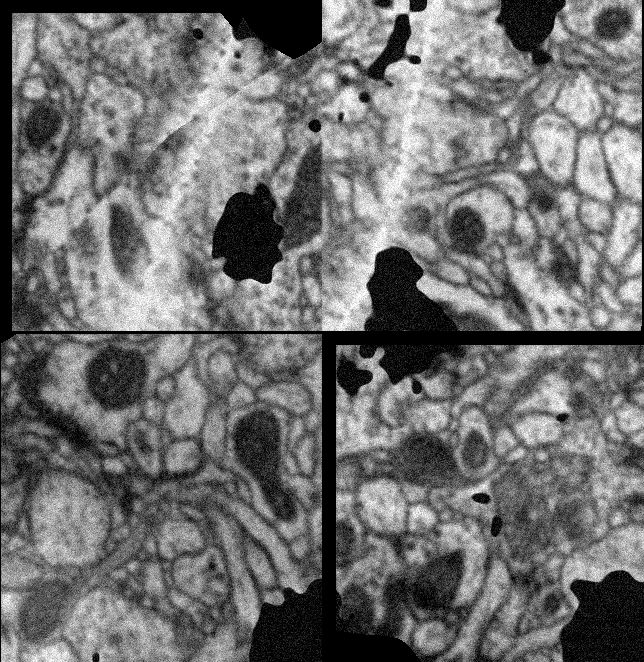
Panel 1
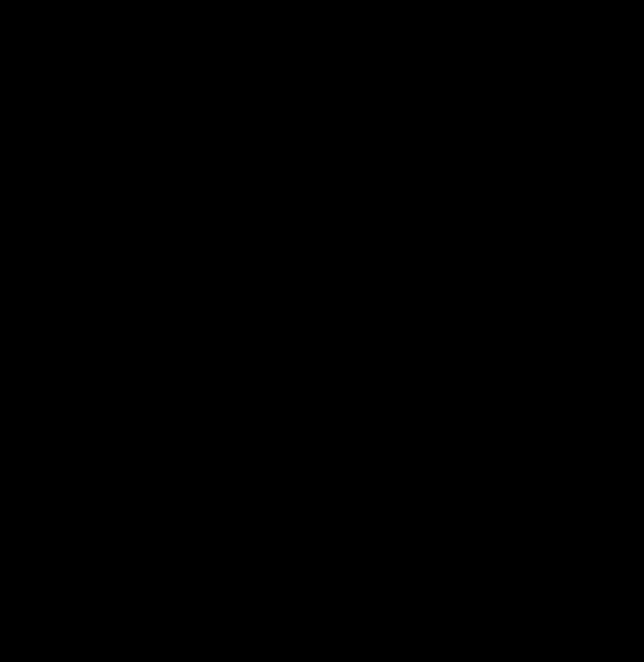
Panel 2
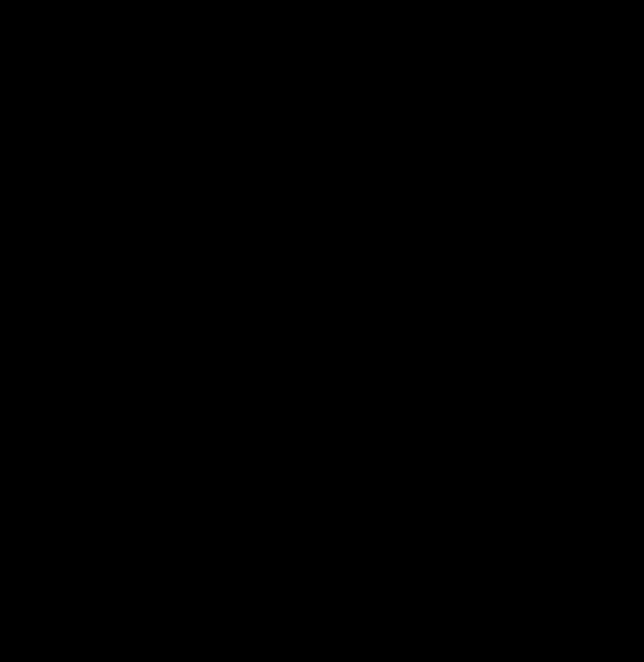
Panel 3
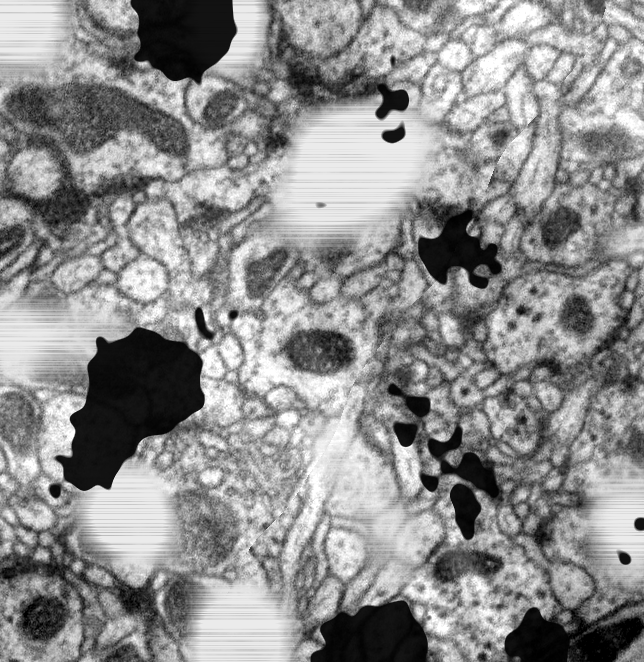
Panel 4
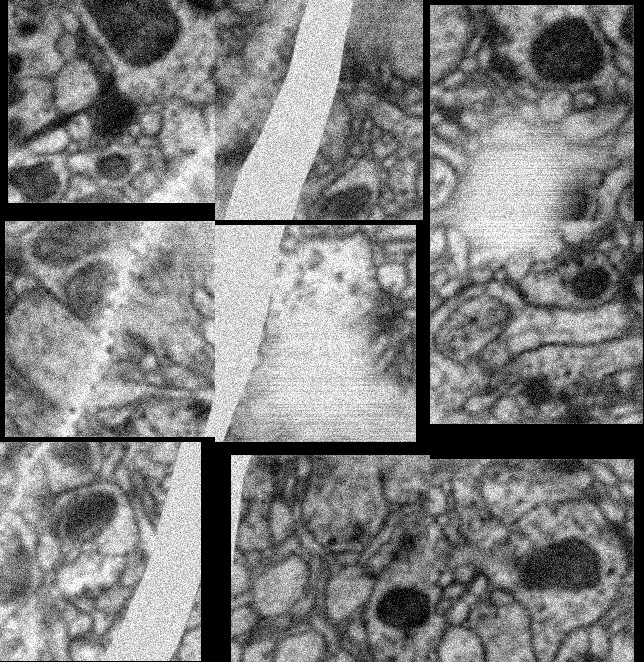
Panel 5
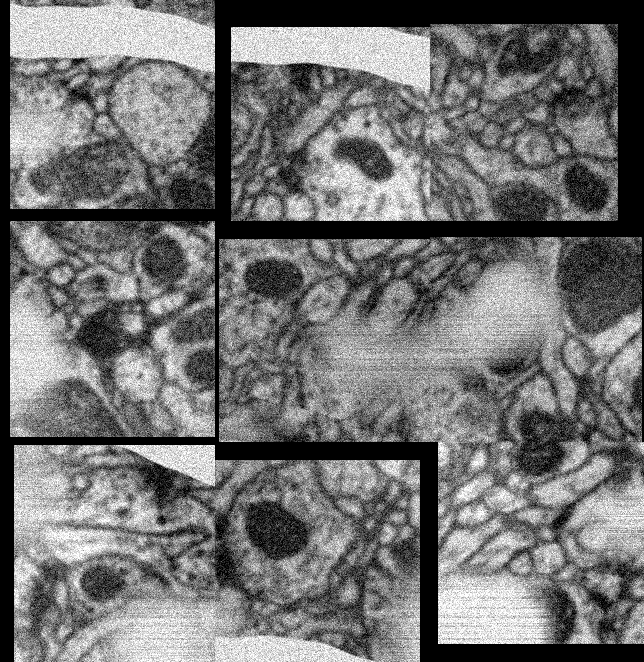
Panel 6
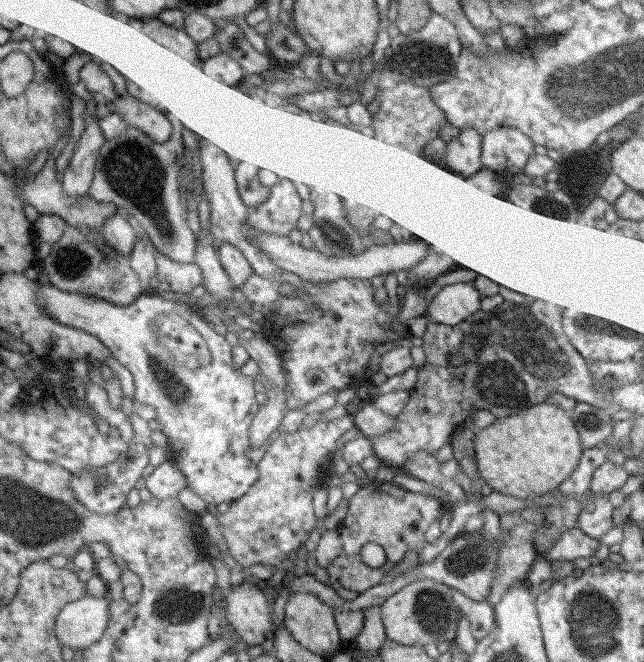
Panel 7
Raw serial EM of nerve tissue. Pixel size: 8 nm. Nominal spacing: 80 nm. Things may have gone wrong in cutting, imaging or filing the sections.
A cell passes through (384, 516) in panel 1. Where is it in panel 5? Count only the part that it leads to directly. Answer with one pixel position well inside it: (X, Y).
(78, 88)

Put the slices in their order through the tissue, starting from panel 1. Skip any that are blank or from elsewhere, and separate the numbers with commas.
1, 7, 5, 6, 4

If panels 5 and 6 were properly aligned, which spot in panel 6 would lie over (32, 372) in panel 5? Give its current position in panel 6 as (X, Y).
(186, 88)

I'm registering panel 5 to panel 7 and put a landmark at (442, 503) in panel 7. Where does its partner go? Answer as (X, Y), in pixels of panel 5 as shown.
(142, 411)

